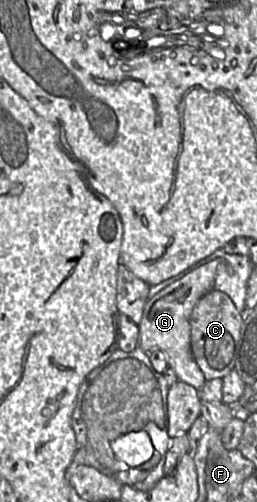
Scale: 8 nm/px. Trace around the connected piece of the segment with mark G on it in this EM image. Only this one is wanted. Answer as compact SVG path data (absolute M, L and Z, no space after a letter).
M219 259L210 261L200 267L195 268L191 272L184 275L179 280L171 283L170 285L163 288L161 291L156 293L154 296L148 298L141 318L139 326L139 347L145 351L150 352L152 350L161 350L165 353L167 358L168 366L171 367L178 379L186 384L189 384L195 387L197 390L200 390L205 382L205 376L196 361L194 360L192 351L191 351L191 327L190 327L190 316L193 311L193 308L197 302L209 291L214 288L216 269L220 263Z

